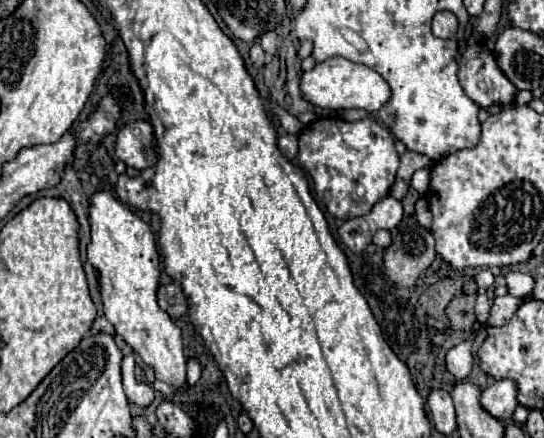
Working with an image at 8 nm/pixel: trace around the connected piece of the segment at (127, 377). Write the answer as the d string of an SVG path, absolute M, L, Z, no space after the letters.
M128 353L122 359L122 385L130 403L140 409L146 409L154 401L154 389L148 383L138 383L134 377L134 353Z

